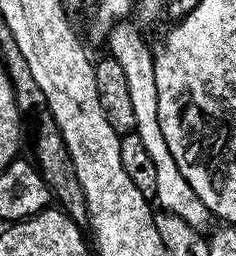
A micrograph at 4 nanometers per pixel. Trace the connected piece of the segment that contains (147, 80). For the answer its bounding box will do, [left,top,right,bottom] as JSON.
[106,21,214,232]

